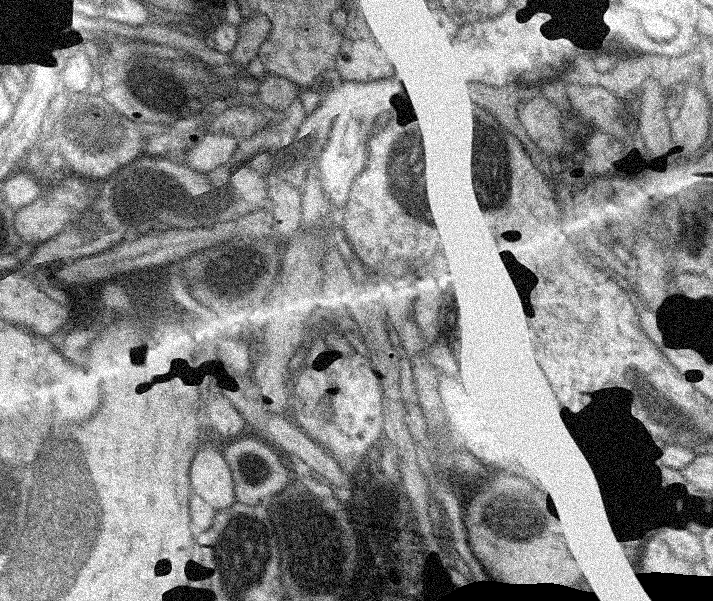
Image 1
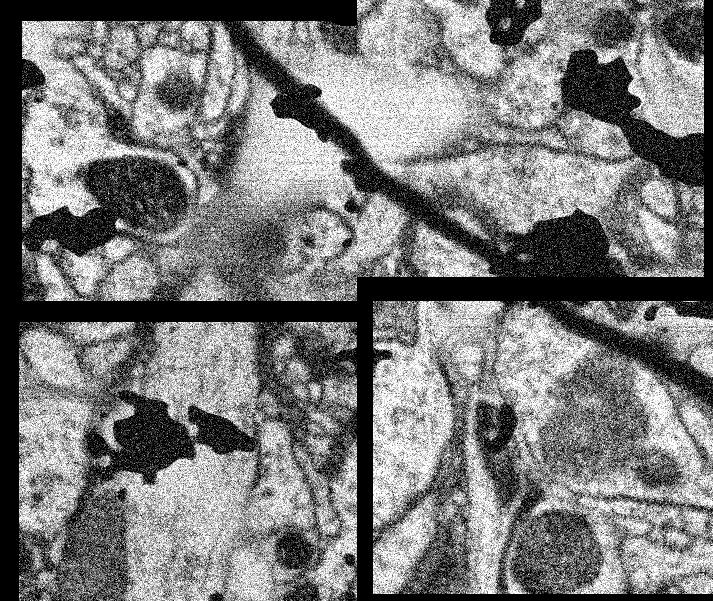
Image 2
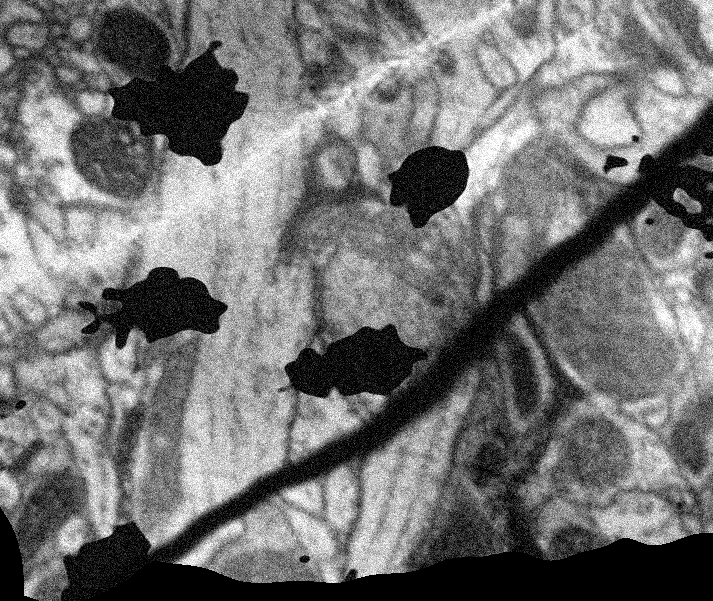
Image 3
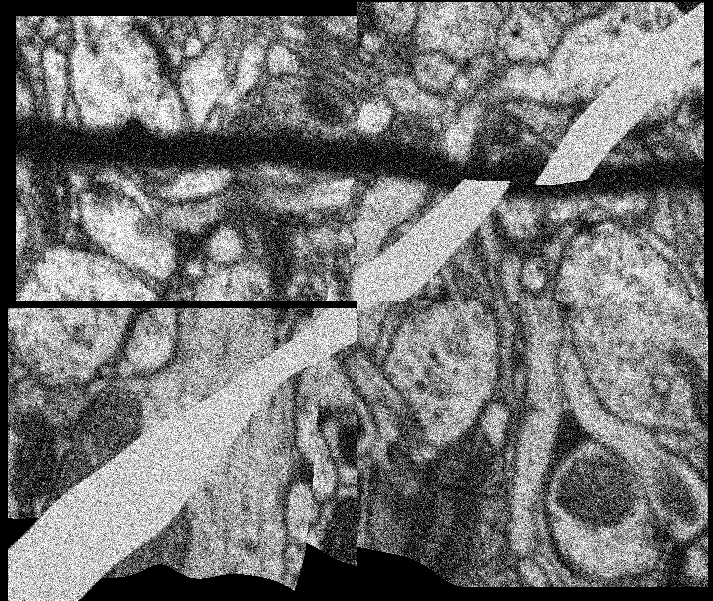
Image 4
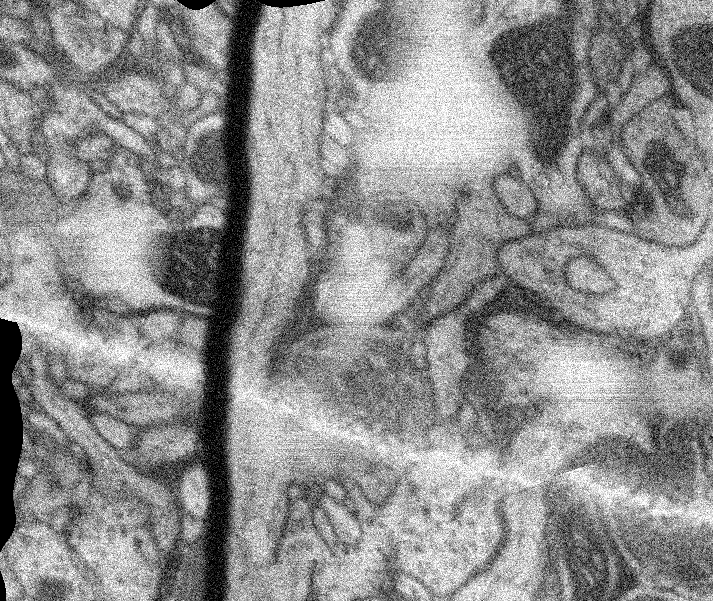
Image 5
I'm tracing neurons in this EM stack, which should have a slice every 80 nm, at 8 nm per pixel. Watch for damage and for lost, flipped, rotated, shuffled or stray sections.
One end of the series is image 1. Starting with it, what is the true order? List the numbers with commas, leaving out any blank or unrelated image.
1, 4, 2, 5, 3

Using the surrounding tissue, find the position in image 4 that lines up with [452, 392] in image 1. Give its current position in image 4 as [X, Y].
[562, 353]

